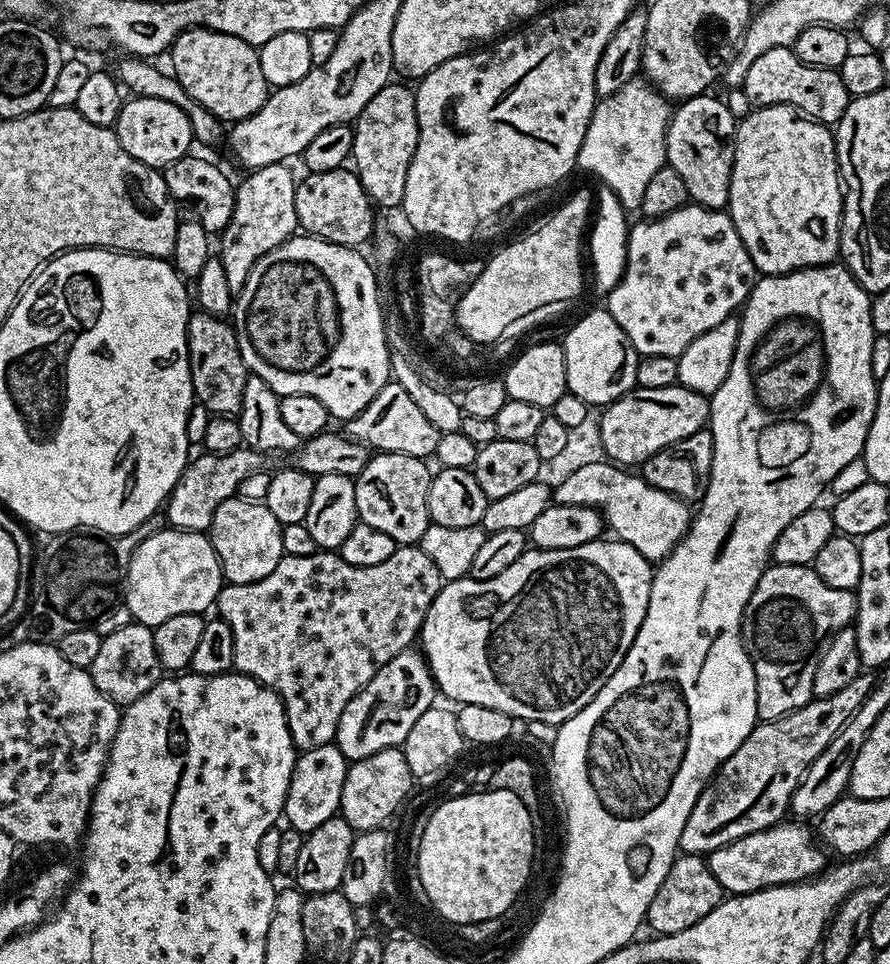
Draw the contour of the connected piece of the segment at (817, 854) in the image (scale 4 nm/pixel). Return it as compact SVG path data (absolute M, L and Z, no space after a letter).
M781 822L772 828L746 834L746 838L738 838L707 853L708 869L710 874L714 874L714 878L718 878L720 889L734 896L745 896L779 884L797 884L799 880L811 880L813 876L819 876L825 871L825 849L814 839L813 829L811 832L804 822L788 823Z

